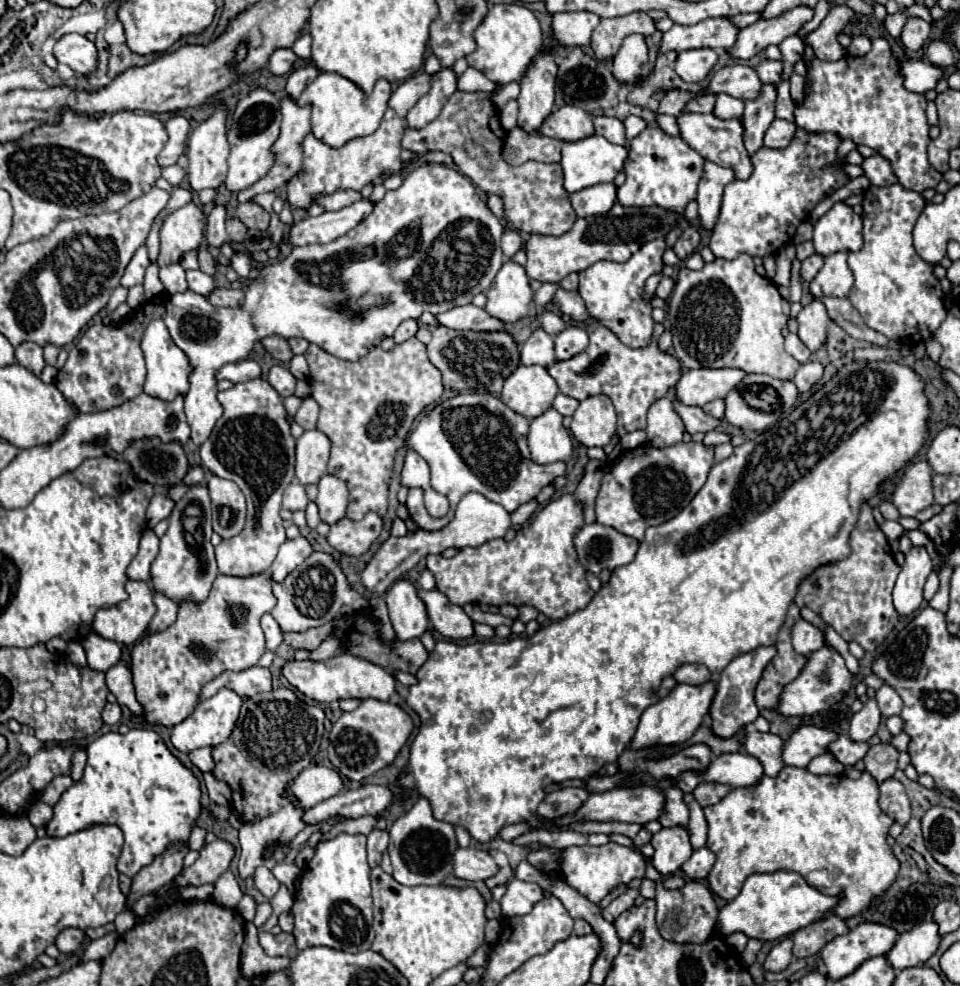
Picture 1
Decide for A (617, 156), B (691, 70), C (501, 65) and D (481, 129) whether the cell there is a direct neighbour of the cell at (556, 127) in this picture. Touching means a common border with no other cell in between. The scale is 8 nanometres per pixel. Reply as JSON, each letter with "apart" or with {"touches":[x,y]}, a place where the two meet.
{"A":{"touches":[580,139]},"B":"apart","C":"apart","D":"apart"}

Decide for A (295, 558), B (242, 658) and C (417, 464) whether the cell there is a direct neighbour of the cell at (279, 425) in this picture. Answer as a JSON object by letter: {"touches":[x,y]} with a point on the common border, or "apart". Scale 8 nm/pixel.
{"A":{"touches":[276,555]},"B":{"touches":[243,576]},"C":"apart"}

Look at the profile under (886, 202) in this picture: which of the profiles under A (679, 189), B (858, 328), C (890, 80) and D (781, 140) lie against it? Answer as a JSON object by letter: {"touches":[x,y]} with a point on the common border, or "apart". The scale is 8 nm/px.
{"A":"apart","B":{"touches":[864,321]},"C":{"touches":[908,189]},"D":"apart"}

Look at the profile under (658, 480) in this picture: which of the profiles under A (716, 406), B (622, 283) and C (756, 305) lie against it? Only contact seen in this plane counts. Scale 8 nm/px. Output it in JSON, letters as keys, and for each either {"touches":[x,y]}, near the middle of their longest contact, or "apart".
{"A":"apart","B":"apart","C":"apart"}

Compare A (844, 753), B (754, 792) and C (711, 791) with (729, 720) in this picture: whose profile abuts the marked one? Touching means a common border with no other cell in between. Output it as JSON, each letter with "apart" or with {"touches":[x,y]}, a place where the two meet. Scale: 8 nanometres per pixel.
{"A":"apart","B":"apart","C":"apart"}

